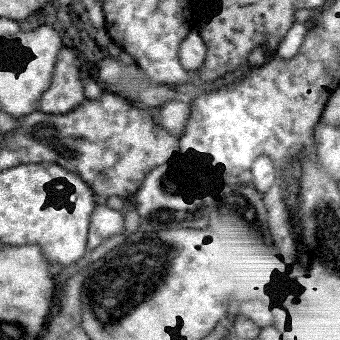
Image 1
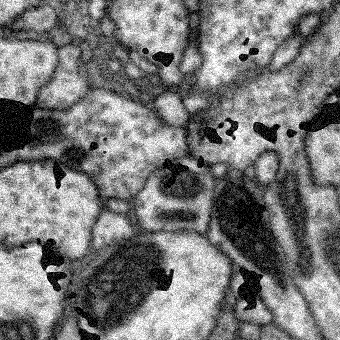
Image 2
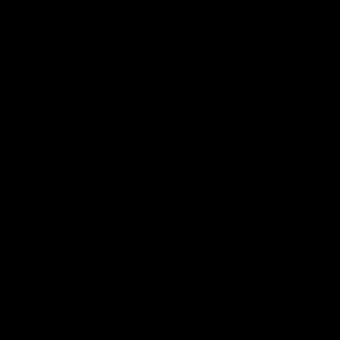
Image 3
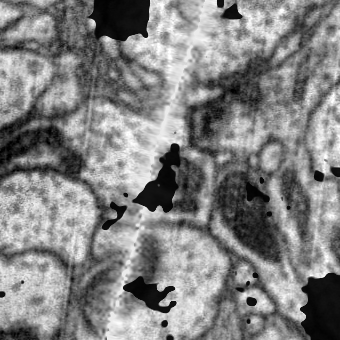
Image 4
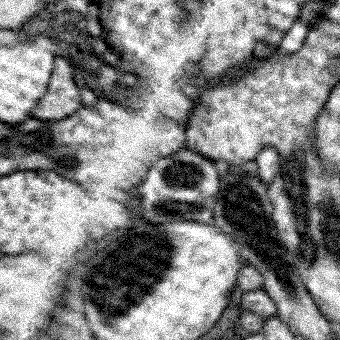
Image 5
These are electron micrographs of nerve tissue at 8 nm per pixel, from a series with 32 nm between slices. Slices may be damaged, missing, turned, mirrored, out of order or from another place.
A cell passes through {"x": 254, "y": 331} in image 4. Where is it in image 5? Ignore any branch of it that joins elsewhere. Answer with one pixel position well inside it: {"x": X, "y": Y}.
{"x": 251, "y": 323}

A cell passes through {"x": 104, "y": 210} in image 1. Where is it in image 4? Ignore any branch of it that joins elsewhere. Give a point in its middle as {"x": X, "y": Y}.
{"x": 111, "y": 238}

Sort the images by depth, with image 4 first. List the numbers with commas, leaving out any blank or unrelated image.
4, 2, 5, 1

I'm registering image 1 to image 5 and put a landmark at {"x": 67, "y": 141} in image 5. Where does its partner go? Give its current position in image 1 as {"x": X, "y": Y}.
{"x": 71, "y": 133}

